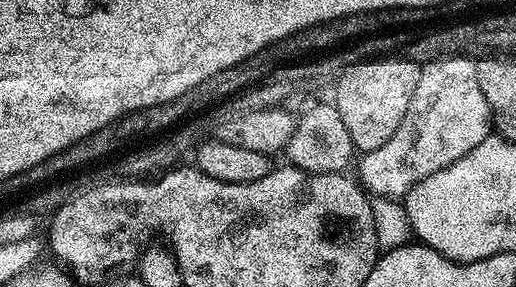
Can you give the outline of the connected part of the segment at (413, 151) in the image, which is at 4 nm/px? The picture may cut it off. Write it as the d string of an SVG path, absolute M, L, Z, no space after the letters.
M457 54L447 58L434 58L420 69L418 87L410 98L407 114L402 118L402 126L394 130L394 134L378 150L363 153L360 160L361 185L376 198L403 198L407 196L414 184L430 178L432 174L458 162L478 142L482 142L490 134L490 109L482 89L477 89L471 77L470 63L467 55Z

